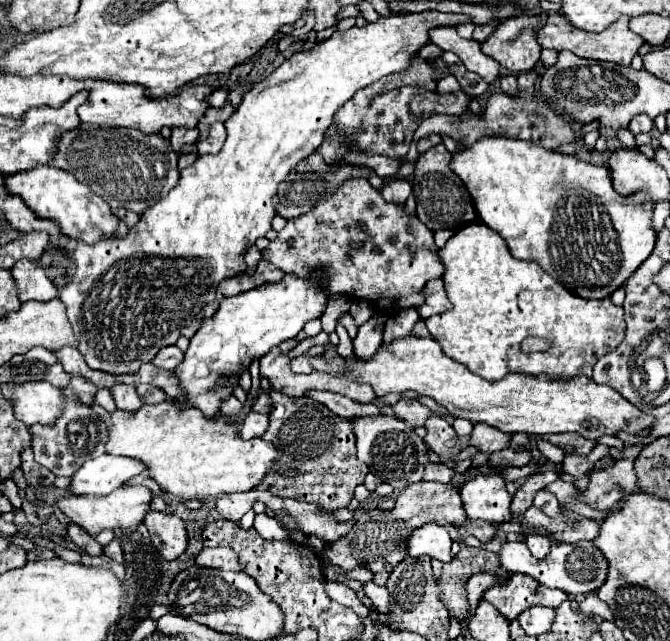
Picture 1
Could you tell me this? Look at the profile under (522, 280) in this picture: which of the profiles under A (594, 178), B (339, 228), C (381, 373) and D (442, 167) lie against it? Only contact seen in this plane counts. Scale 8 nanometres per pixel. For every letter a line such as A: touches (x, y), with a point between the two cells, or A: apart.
A: touches (539, 265)
B: touches (441, 262)
C: touches (507, 373)
D: touches (466, 225)

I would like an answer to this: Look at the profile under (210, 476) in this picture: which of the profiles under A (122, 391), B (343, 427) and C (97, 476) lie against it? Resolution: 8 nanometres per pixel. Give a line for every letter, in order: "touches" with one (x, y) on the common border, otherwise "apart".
A: touches (130, 411)
B: touches (274, 460)
C: touches (127, 457)

